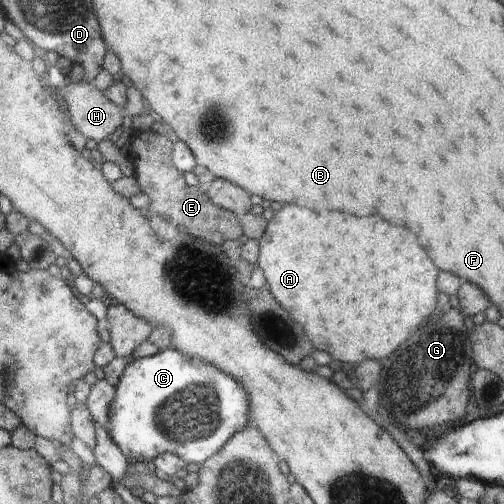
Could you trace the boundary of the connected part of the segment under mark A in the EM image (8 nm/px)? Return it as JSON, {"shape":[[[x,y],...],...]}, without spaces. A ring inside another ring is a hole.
{"shape":[[[294,204],[282,206],[278,212],[274,212],[274,218],[267,221],[267,227],[259,240],[257,263],[264,272],[266,287],[272,296],[294,322],[304,326],[308,338],[314,342],[314,348],[328,352],[333,360],[343,363],[370,366],[374,360],[388,358],[406,338],[416,332],[418,324],[422,326],[439,314],[436,308],[440,308],[440,268],[418,246],[416,234],[412,230],[396,226],[378,216],[360,218],[342,212],[314,214]],[[330,242],[336,242],[336,250],[332,250]]]}

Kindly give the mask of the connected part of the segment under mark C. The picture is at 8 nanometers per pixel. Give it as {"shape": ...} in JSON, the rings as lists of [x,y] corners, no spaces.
{"shape":[[[170,347],[153,357],[135,358],[126,367],[117,388],[118,394],[110,417],[111,434],[132,463],[154,461],[160,455],[170,453],[186,460],[190,468],[200,468],[248,424],[248,394],[240,382],[208,360],[204,362],[200,356],[190,356],[178,348]]]}

